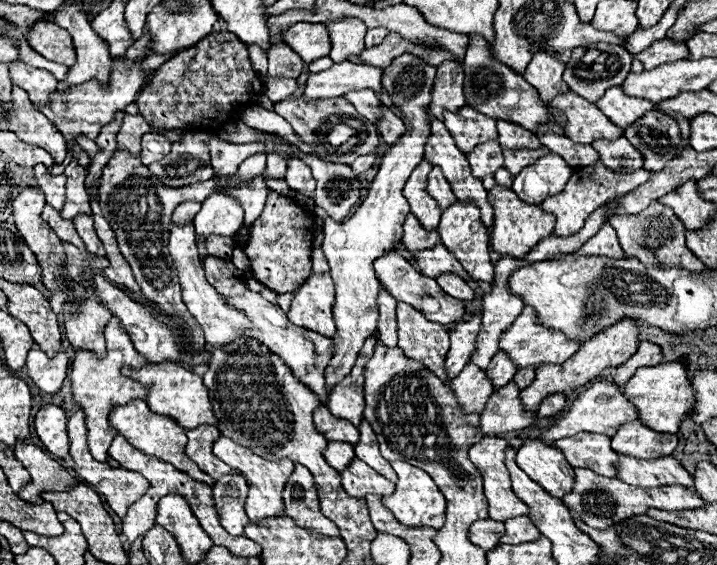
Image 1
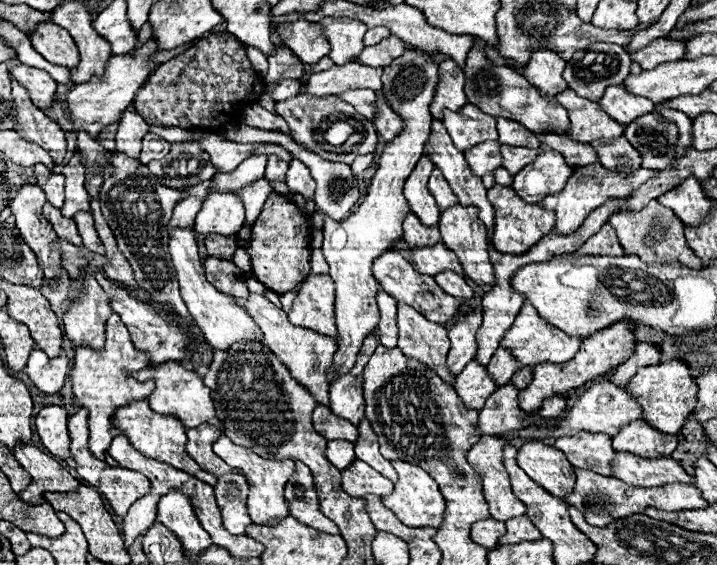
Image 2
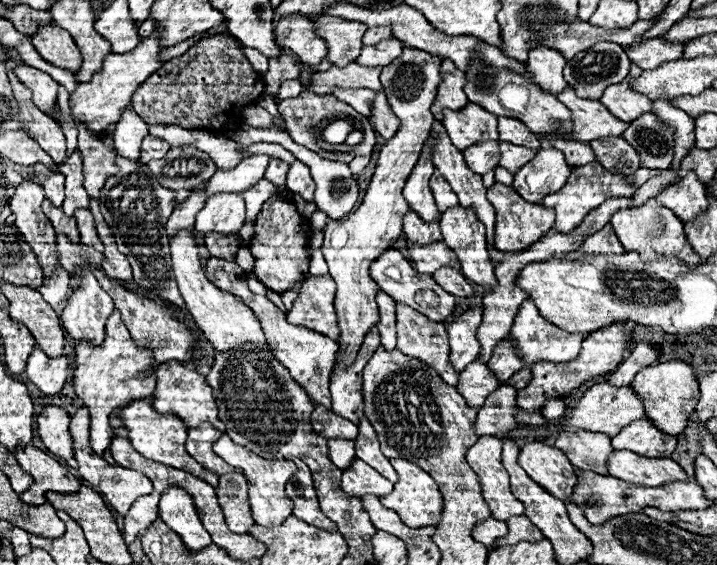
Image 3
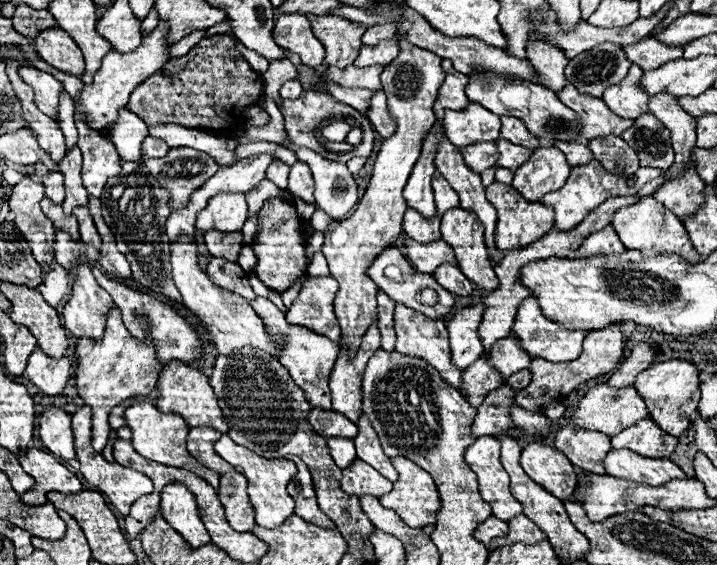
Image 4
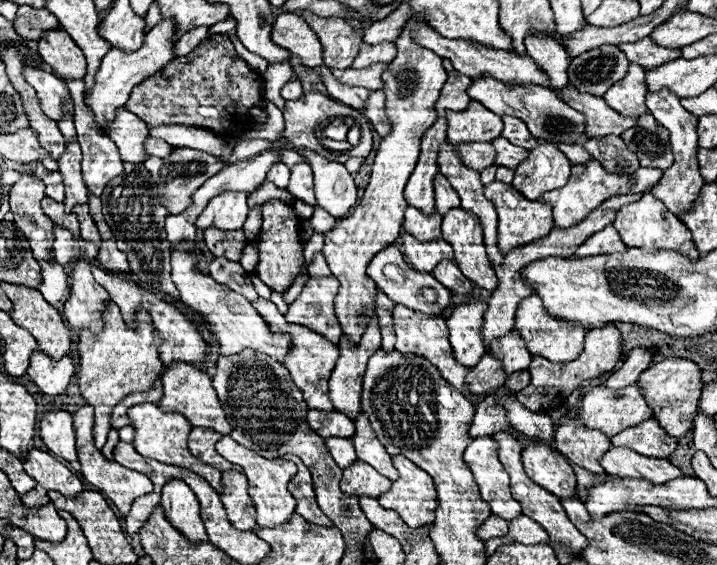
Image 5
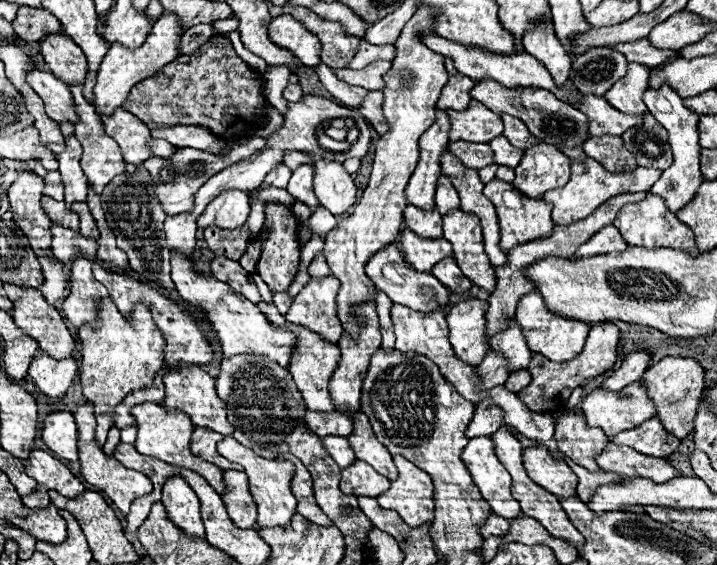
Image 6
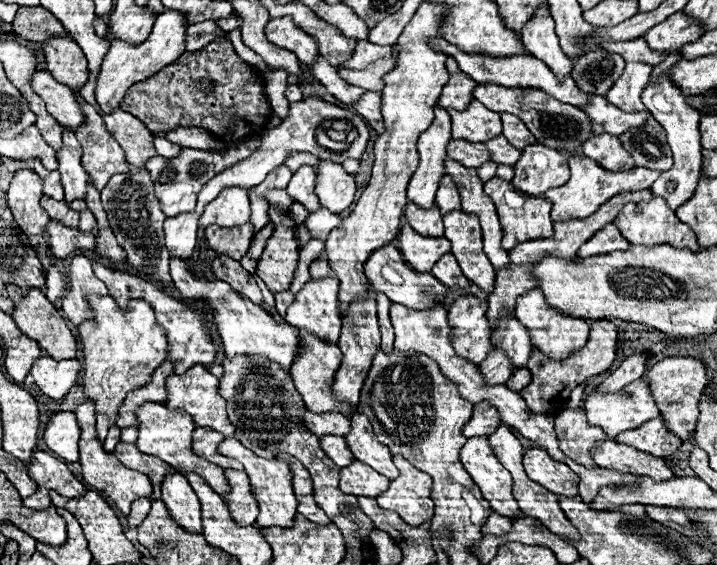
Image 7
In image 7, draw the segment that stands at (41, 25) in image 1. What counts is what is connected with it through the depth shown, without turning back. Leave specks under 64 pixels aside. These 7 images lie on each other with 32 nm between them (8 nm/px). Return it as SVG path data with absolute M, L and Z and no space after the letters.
M50 38L48 42L44 42L44 56L48 70L58 82L66 84L72 90L86 84L88 62L84 52L72 38Z

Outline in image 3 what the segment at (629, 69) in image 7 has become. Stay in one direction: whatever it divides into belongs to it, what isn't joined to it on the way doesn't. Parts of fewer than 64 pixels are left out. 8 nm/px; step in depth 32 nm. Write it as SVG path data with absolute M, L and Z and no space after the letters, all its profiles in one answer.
M632 64L628 78L624 78L624 82L620 82L620 84L608 86L604 90L604 96L600 98L602 104L616 118L622 118L624 122L632 122L634 118L650 112L650 98L634 92L634 88L630 86L630 82L634 78L638 78L638 74L642 74L642 68L638 68L636 64Z

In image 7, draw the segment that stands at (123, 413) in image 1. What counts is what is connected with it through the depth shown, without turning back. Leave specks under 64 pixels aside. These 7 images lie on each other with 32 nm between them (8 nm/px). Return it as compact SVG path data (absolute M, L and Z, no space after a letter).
M150 402L150 404L144 404L136 410L136 416L140 420L140 428L138 428L138 448L140 452L144 454L150 454L150 456L156 456L164 462L168 462L172 468L176 468L178 472L194 472L198 476L202 476L206 480L206 484L220 496L228 494L230 492L230 486L226 482L226 476L224 476L224 470L220 466L214 466L210 462L206 462L204 458L198 458L192 450L190 450L190 442L192 442L192 432L196 430L194 426L194 420L190 418L190 414L186 414L184 410L170 410L166 408L164 404L156 404L156 402Z

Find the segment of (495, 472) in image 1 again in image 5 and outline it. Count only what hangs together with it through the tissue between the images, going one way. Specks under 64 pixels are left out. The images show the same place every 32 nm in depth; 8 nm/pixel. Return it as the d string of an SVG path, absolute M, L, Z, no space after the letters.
M490 436L474 438L464 450L464 462L480 486L480 494L494 508L494 514L512 520L520 516L520 504L510 494L510 476L498 462L498 444Z

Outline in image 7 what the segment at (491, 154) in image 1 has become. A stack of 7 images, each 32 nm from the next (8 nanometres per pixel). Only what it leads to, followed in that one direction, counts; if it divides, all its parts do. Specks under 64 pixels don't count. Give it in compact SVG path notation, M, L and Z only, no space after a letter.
M450 140L446 144L446 152L450 158L460 162L466 168L478 168L486 162L490 162L490 152L484 144L474 144L466 140Z

